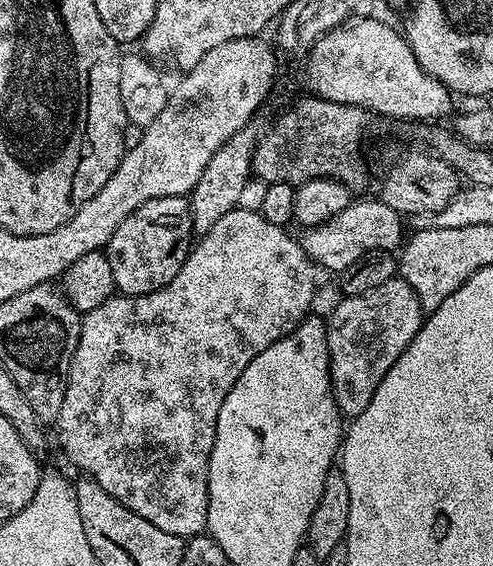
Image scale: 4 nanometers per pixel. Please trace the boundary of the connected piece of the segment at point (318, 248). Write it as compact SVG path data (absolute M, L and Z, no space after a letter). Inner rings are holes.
M375 197L354 200L330 220L303 231L302 245L317 267L342 272L362 256L375 250L395 251L405 237L402 216Z

